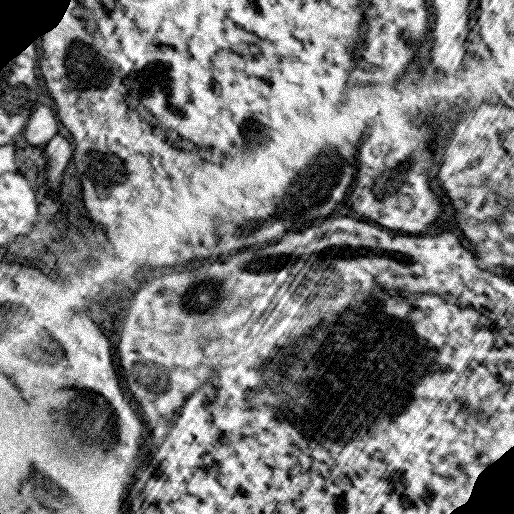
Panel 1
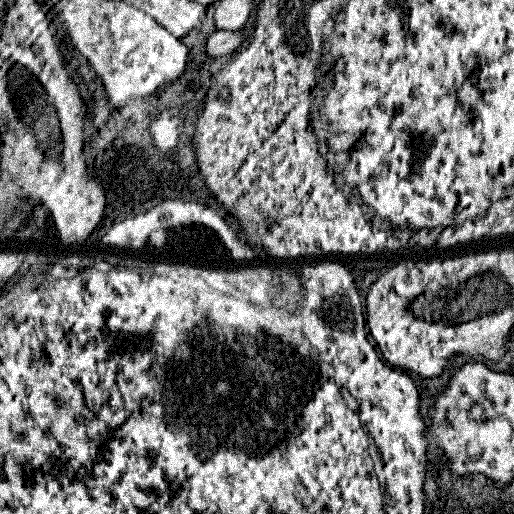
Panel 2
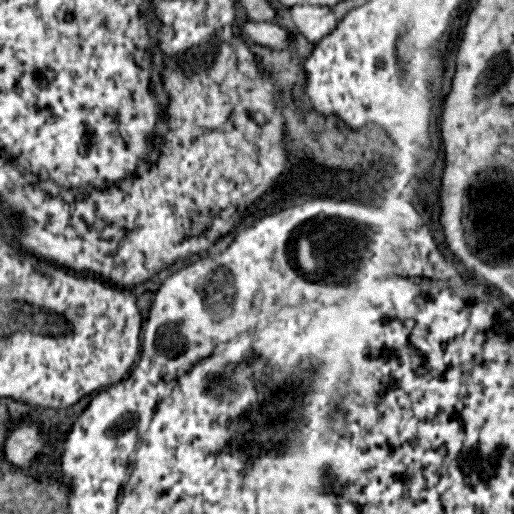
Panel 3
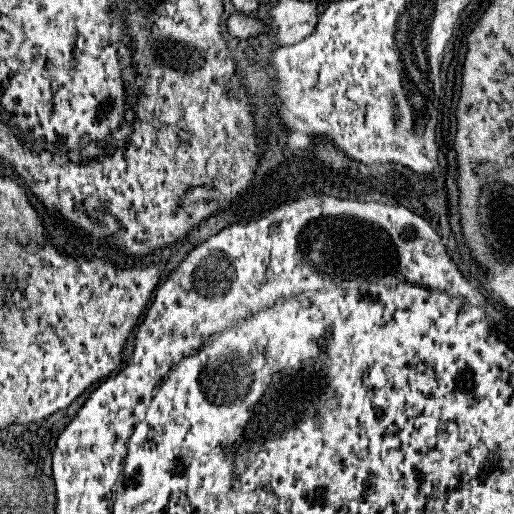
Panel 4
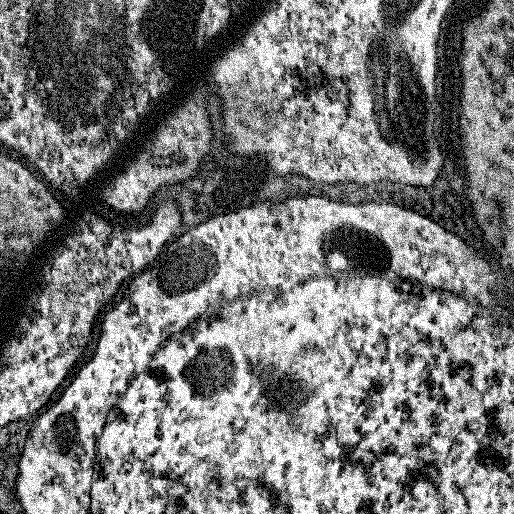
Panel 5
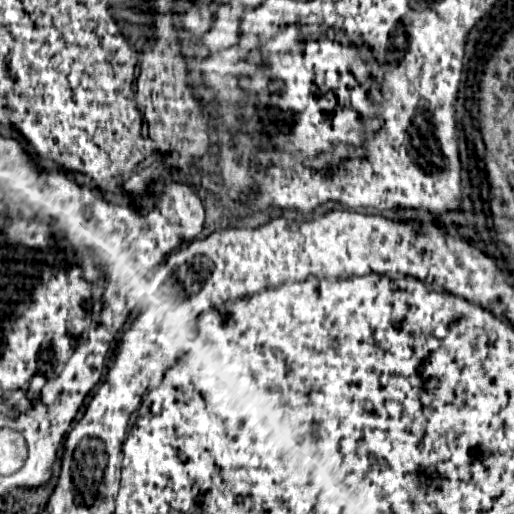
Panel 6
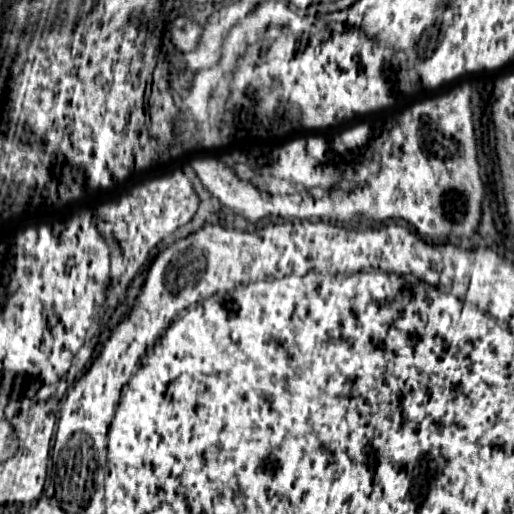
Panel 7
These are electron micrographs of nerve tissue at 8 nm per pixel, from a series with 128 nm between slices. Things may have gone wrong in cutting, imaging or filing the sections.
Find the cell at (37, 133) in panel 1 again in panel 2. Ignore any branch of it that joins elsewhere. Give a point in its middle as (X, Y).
(231, 14)

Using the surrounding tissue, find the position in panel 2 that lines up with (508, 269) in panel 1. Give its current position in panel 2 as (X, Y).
(412, 451)

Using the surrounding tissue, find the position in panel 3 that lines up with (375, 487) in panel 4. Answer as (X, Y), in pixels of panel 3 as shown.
(377, 480)

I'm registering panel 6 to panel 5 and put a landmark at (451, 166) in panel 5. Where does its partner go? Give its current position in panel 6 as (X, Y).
(454, 167)

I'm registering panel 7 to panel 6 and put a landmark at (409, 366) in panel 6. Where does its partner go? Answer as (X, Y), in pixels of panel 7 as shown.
(413, 363)

